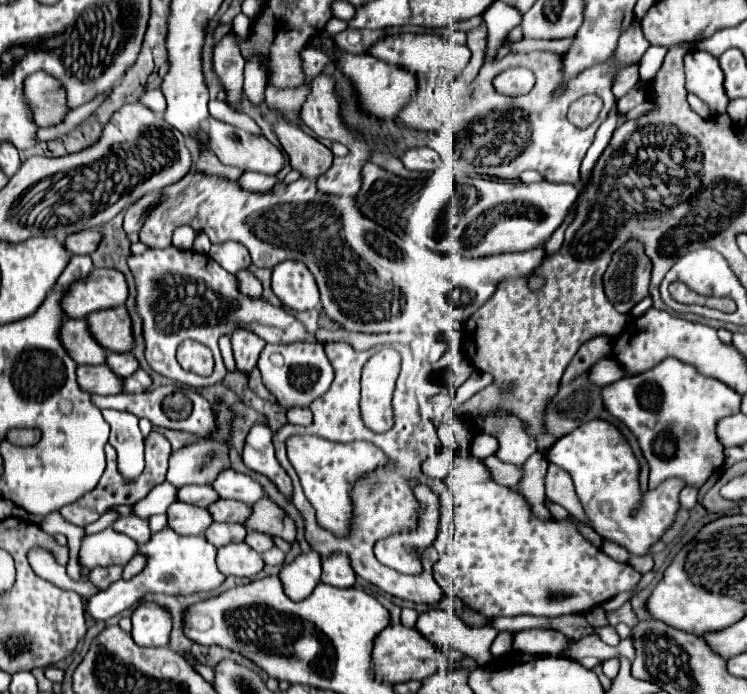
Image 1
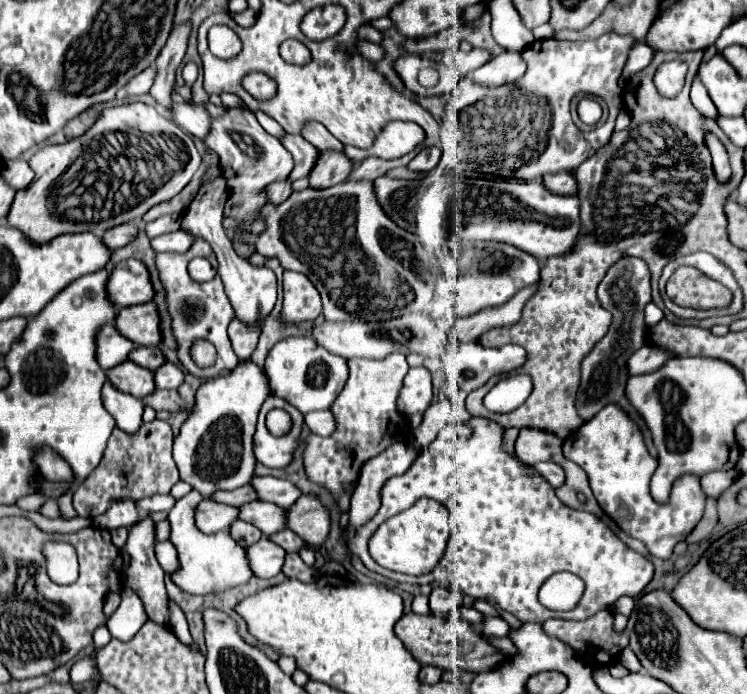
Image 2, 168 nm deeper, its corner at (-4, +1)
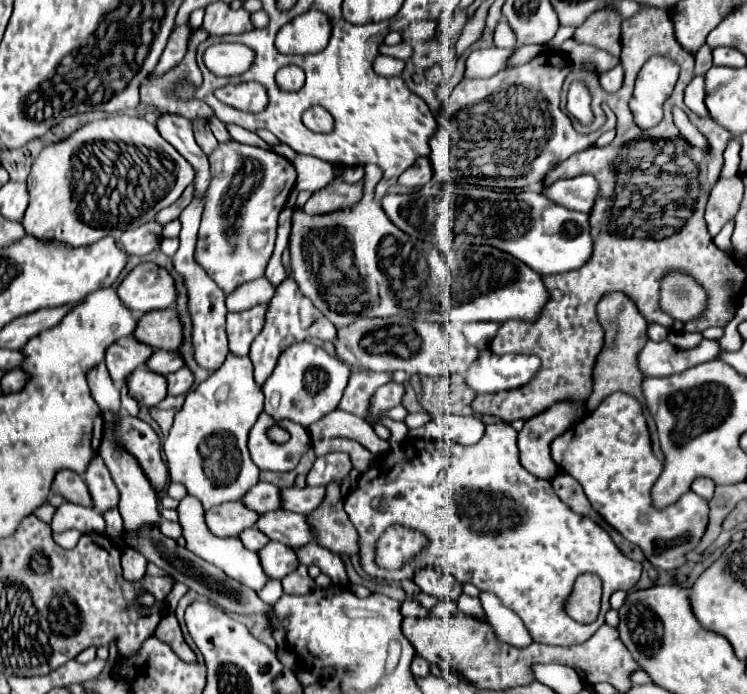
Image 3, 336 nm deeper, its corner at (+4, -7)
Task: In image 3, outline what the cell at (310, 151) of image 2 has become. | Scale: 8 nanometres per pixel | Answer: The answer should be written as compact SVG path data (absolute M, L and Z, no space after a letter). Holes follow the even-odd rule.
M296 155L292 159L292 165L296 167L298 179L296 179L296 189L302 191L318 191L326 187L334 179L334 167L322 159L316 159L312 155Z

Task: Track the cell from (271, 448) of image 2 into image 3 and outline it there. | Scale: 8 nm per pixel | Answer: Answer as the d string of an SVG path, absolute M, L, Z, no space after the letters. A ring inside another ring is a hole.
M260 413L248 439L250 457L262 471L292 471L308 451L308 431L298 423L292 423L290 419L282 419L280 425L290 433L290 441L284 445L276 445L266 437L266 429L274 423L276 421L272 419L272 415Z

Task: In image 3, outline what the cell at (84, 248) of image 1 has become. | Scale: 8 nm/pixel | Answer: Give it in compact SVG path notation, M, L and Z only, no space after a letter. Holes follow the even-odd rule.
M150 221L138 227L136 231L124 231L124 235L118 237L118 243L126 255L146 255L158 247L162 237L160 231L162 231L162 225L158 225L156 221Z

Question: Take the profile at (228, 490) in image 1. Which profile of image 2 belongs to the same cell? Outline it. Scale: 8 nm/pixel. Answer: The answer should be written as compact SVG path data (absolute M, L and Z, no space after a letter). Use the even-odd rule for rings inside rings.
M254 477L252 483L260 487L260 499L274 499L272 503L280 507L290 507L296 503L296 499L302 495L302 491L286 479L276 479L276 477Z

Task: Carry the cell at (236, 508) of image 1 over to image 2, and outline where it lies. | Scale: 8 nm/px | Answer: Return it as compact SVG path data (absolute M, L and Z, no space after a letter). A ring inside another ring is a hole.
M266 501L246 503L240 507L240 519L256 525L266 537L286 529L286 509Z

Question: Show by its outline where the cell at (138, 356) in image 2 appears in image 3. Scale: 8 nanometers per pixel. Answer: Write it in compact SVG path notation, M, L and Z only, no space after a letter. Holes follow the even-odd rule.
M154 351L152 357L146 361L146 367L160 375L170 375L184 367L184 363L176 351Z

